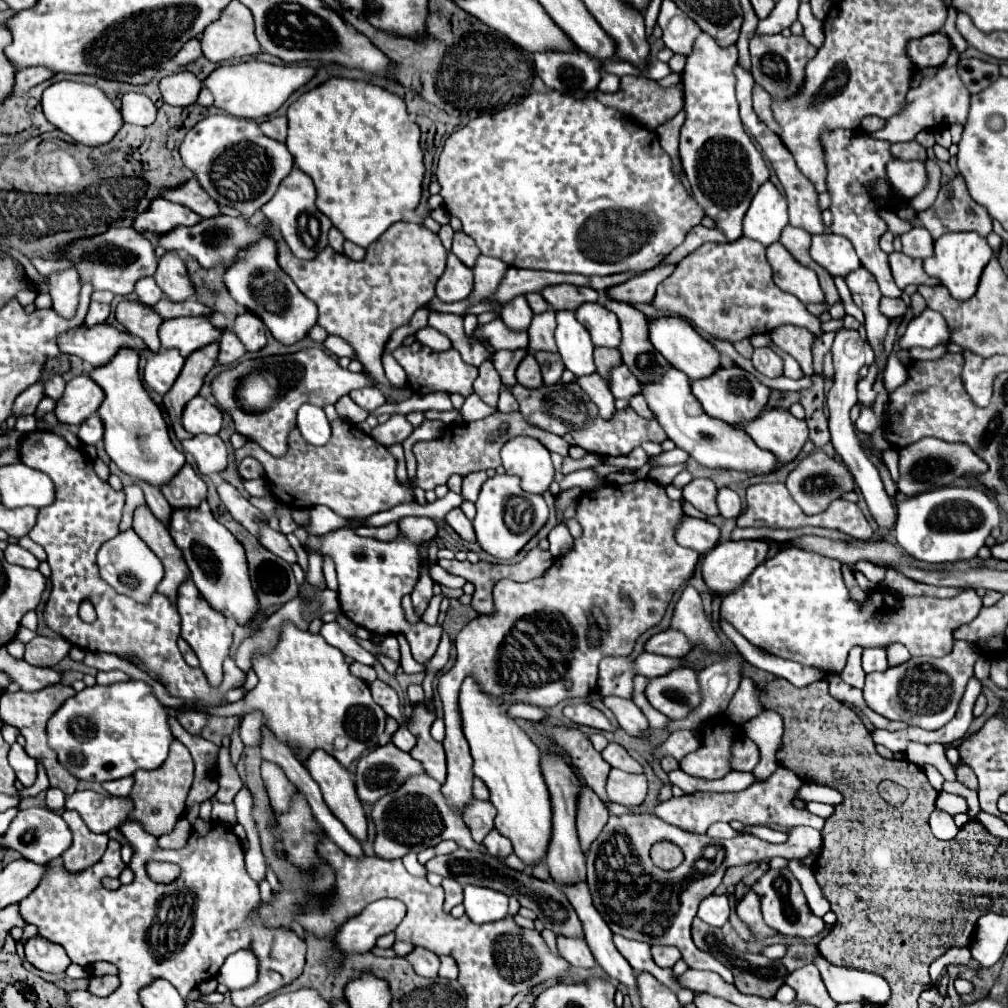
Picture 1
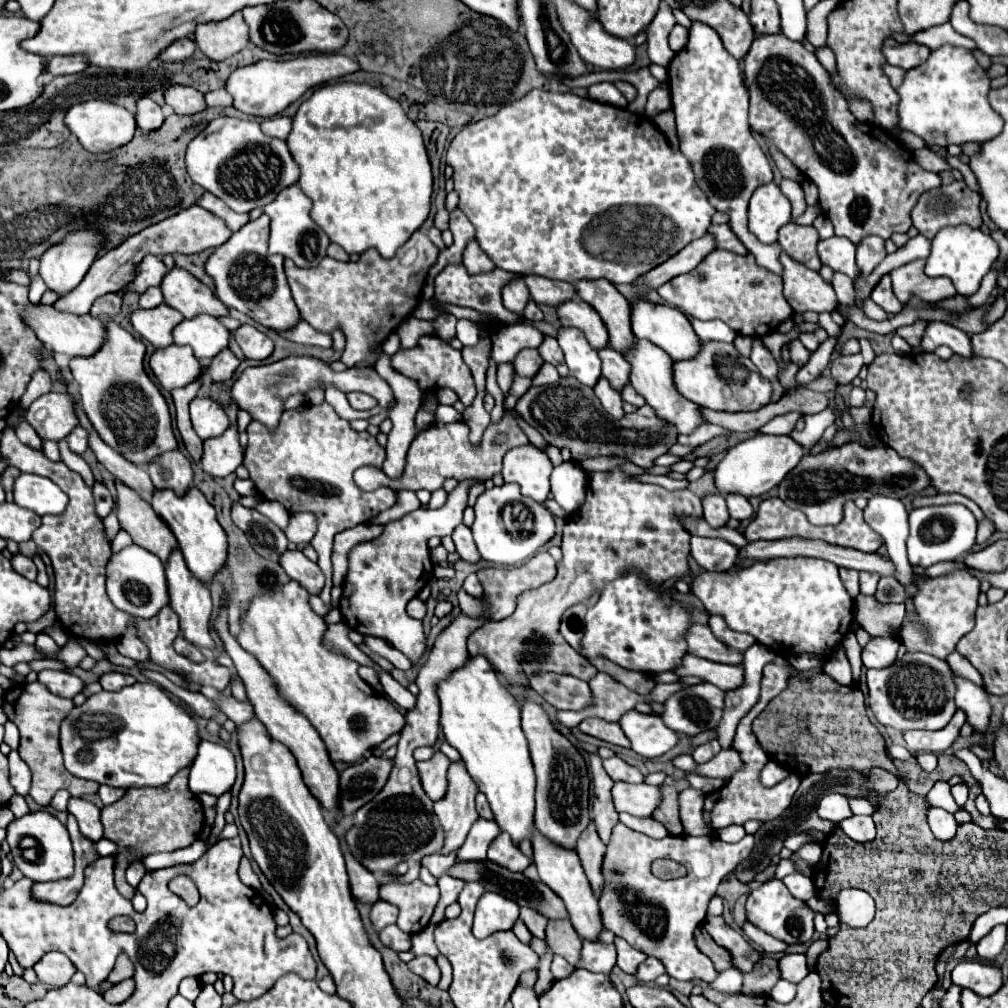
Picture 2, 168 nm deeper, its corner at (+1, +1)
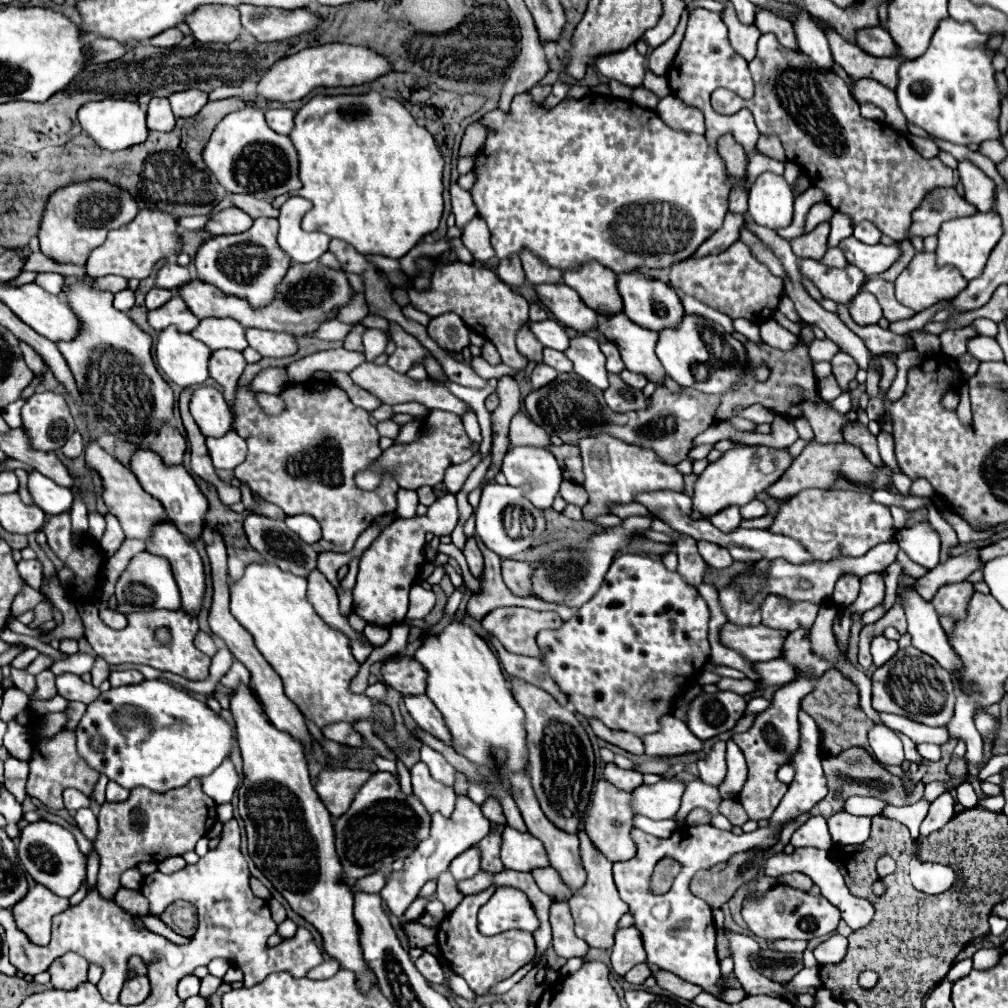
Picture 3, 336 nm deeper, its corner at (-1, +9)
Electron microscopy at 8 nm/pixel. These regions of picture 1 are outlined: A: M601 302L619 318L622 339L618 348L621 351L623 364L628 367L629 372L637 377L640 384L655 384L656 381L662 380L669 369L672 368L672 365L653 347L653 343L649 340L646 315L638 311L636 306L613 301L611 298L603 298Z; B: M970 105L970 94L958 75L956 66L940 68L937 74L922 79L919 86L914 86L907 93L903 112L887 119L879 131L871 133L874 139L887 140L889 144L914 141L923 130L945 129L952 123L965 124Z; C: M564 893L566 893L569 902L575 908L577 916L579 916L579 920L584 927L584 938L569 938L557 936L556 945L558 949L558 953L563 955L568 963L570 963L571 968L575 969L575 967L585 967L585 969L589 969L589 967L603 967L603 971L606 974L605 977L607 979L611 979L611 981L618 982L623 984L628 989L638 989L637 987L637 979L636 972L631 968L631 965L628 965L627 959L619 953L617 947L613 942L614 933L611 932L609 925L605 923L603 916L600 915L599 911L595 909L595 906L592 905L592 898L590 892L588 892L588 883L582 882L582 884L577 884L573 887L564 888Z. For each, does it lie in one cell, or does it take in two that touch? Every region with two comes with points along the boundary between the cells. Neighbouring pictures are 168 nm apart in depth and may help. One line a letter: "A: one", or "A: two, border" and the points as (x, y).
A: one
B: one
C: two, border (584, 937), (584, 941), (597, 966)

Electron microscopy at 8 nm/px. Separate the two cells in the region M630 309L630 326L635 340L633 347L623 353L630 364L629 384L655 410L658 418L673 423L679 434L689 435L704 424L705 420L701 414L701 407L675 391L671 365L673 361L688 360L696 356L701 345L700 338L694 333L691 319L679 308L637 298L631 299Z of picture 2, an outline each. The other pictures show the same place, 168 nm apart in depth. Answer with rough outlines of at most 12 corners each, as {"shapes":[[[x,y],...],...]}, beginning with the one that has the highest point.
{"shapes":[[[631,299],[635,339],[648,339],[672,361],[701,345],[679,308]],[[648,339],[623,353],[629,384],[688,435],[701,407],[675,391],[673,361]]]}

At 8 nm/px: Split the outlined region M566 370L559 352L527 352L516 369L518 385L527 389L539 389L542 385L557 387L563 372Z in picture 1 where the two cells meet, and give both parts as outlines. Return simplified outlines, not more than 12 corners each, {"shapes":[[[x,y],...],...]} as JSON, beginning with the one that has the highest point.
{"shapes":[[[531,351],[516,369],[518,385],[539,389],[544,385]],[[537,351],[544,384],[557,387],[566,370],[559,352]]]}

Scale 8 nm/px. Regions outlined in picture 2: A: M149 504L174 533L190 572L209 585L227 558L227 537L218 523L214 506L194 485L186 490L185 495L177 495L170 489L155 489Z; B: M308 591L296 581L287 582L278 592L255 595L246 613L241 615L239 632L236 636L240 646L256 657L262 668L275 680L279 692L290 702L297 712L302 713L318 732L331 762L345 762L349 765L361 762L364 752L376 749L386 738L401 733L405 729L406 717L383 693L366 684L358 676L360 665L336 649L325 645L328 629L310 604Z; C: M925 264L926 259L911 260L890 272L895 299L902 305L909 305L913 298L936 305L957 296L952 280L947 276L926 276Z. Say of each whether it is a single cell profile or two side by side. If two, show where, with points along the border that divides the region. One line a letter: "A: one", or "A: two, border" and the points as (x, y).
A: one
B: one
C: one

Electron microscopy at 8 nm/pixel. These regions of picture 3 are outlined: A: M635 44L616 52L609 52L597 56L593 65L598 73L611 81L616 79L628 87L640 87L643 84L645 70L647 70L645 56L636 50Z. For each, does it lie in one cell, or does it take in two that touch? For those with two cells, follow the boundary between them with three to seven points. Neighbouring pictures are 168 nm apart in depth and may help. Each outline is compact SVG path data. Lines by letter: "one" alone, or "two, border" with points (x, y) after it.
A: one

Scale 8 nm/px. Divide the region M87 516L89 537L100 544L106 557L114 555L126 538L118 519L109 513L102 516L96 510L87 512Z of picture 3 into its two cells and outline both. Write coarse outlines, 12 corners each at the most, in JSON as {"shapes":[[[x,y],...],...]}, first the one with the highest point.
{"shapes":[[[87,512],[89,537],[99,543],[106,529],[104,516]],[[106,514],[99,544],[106,557],[118,551],[126,535],[118,519]]]}

